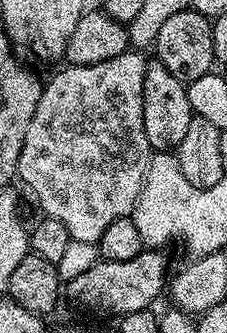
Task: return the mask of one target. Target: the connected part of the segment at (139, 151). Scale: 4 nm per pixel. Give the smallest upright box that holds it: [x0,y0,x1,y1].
[18,49,153,244]

